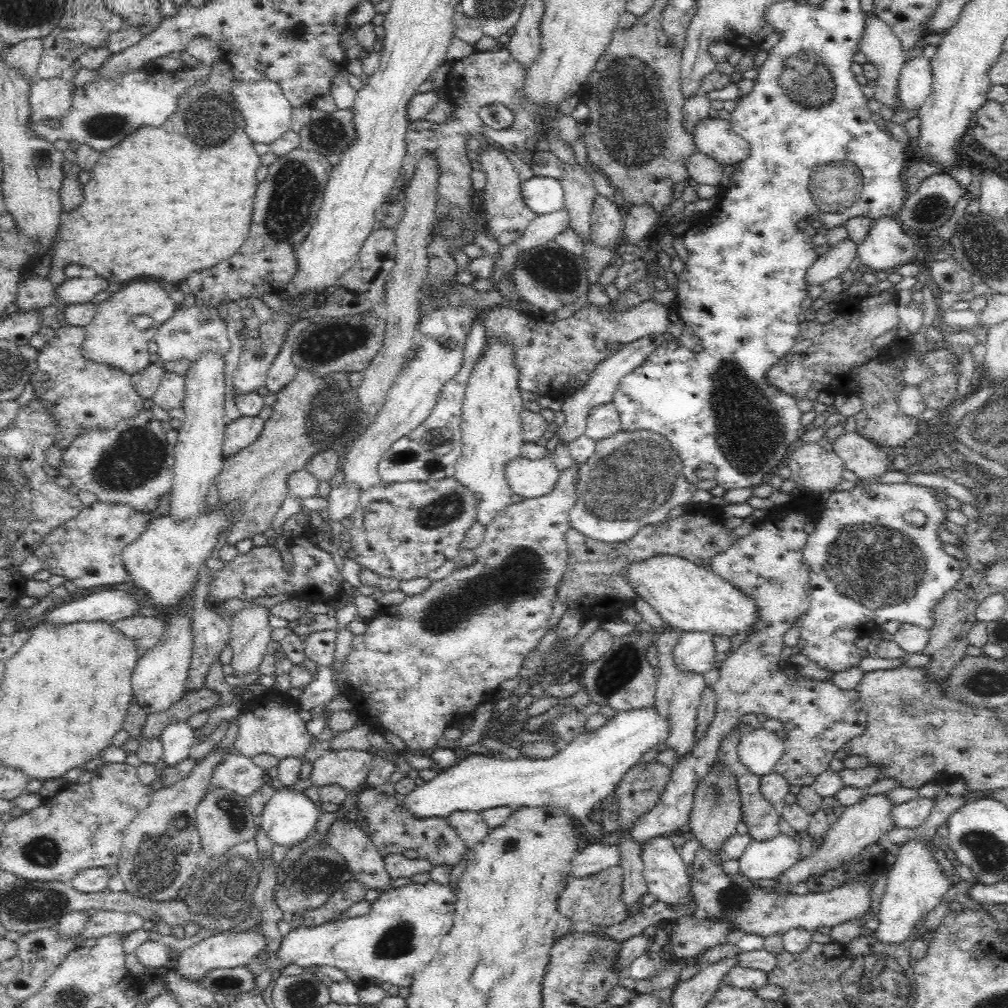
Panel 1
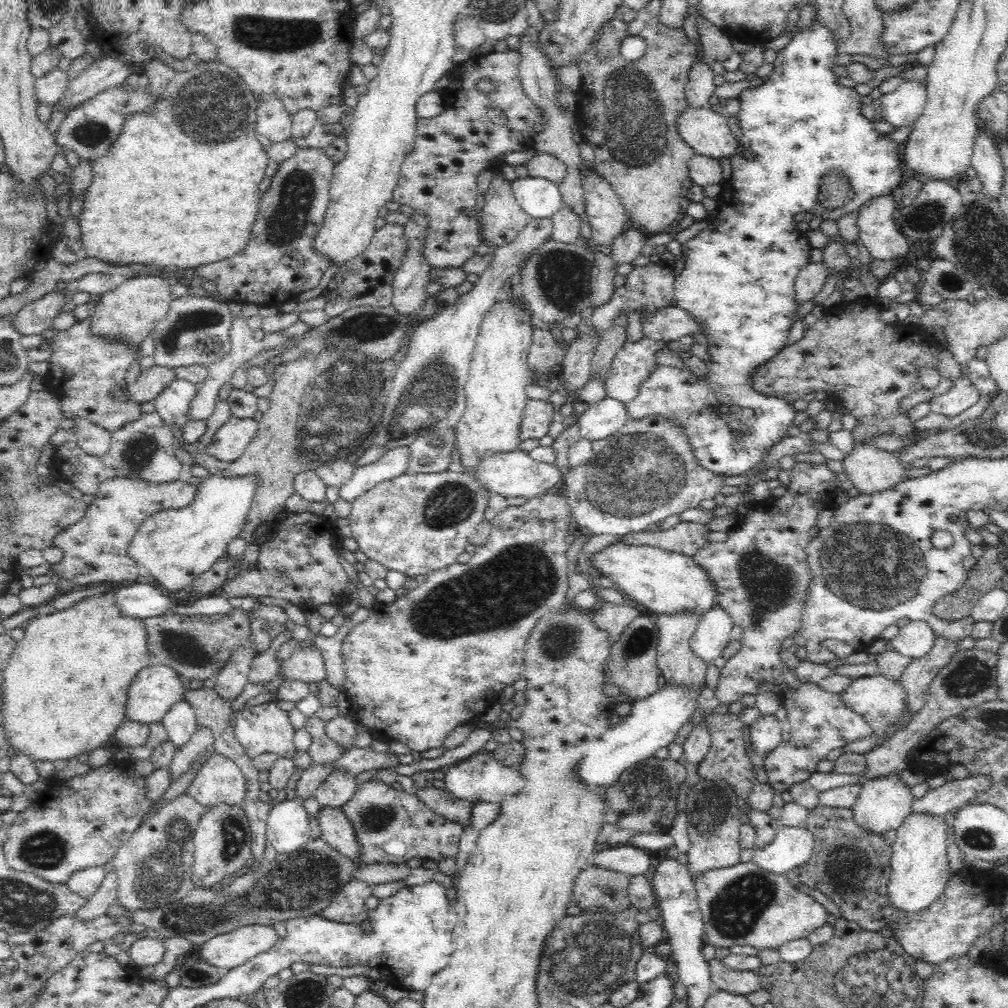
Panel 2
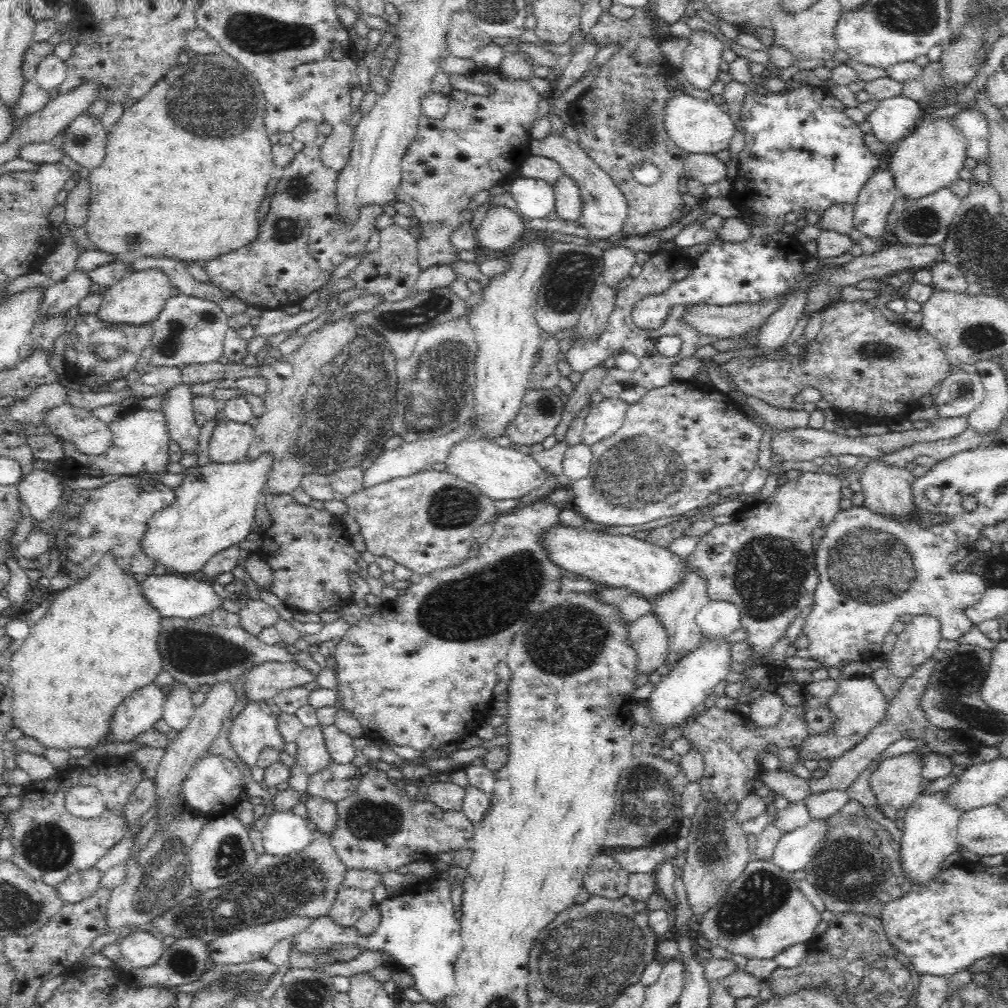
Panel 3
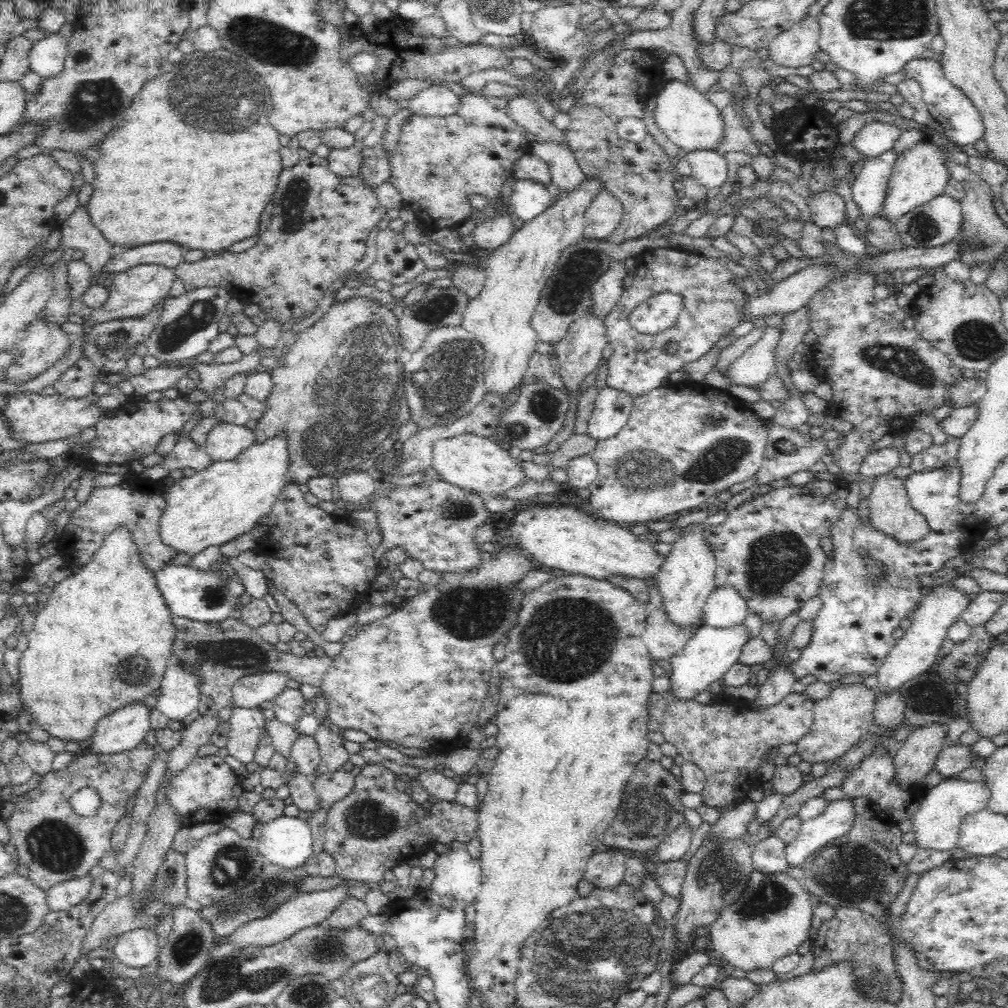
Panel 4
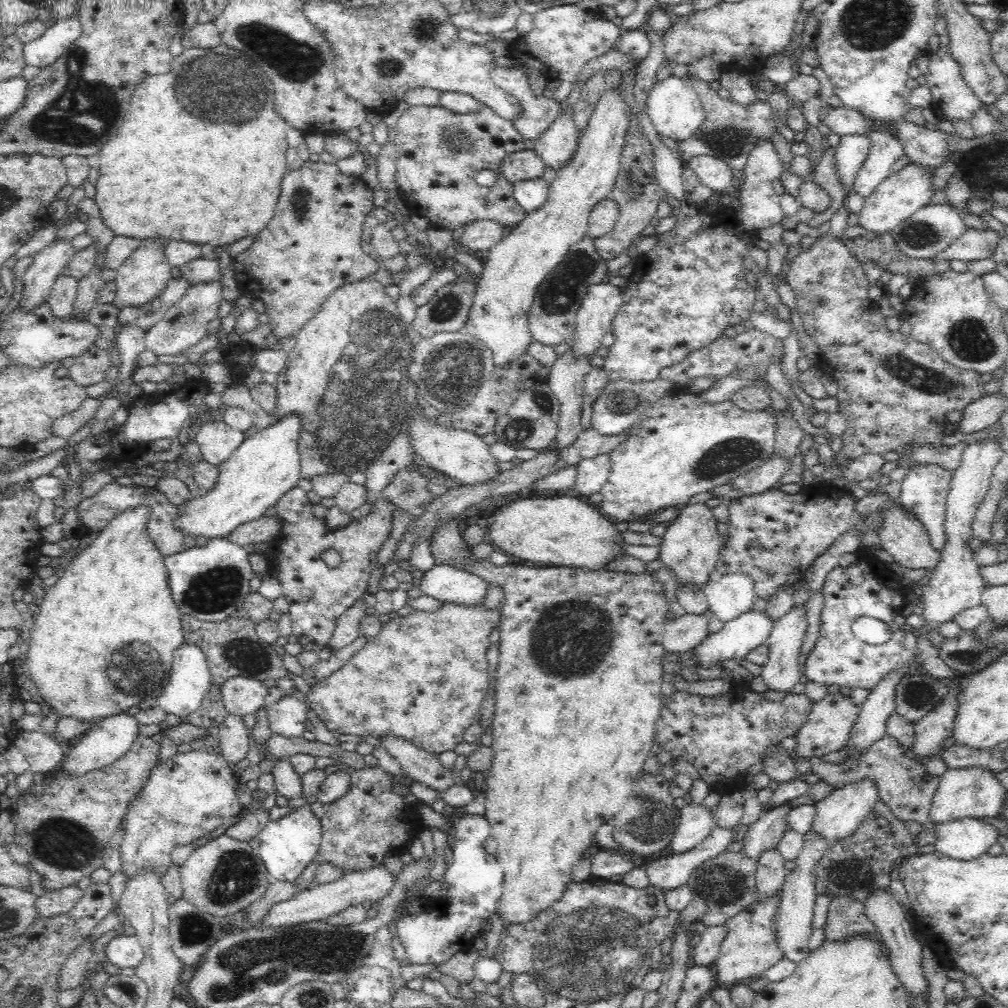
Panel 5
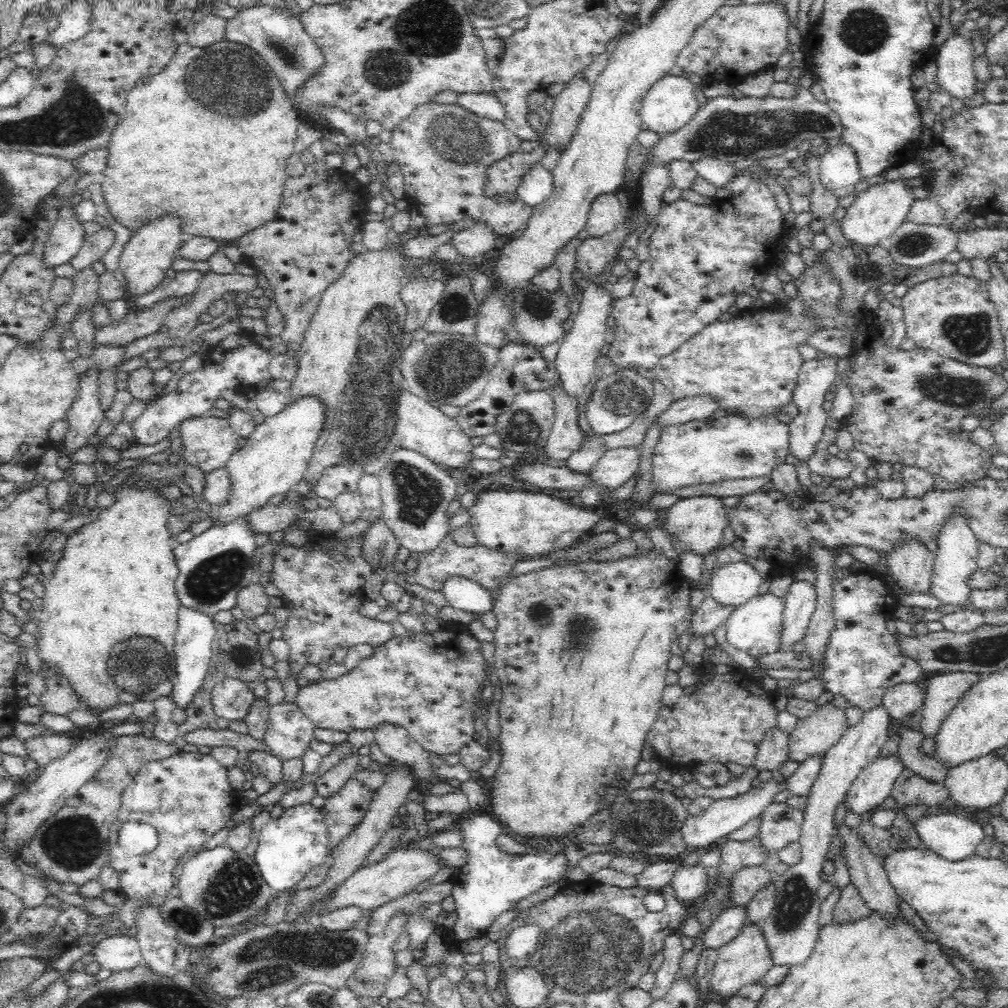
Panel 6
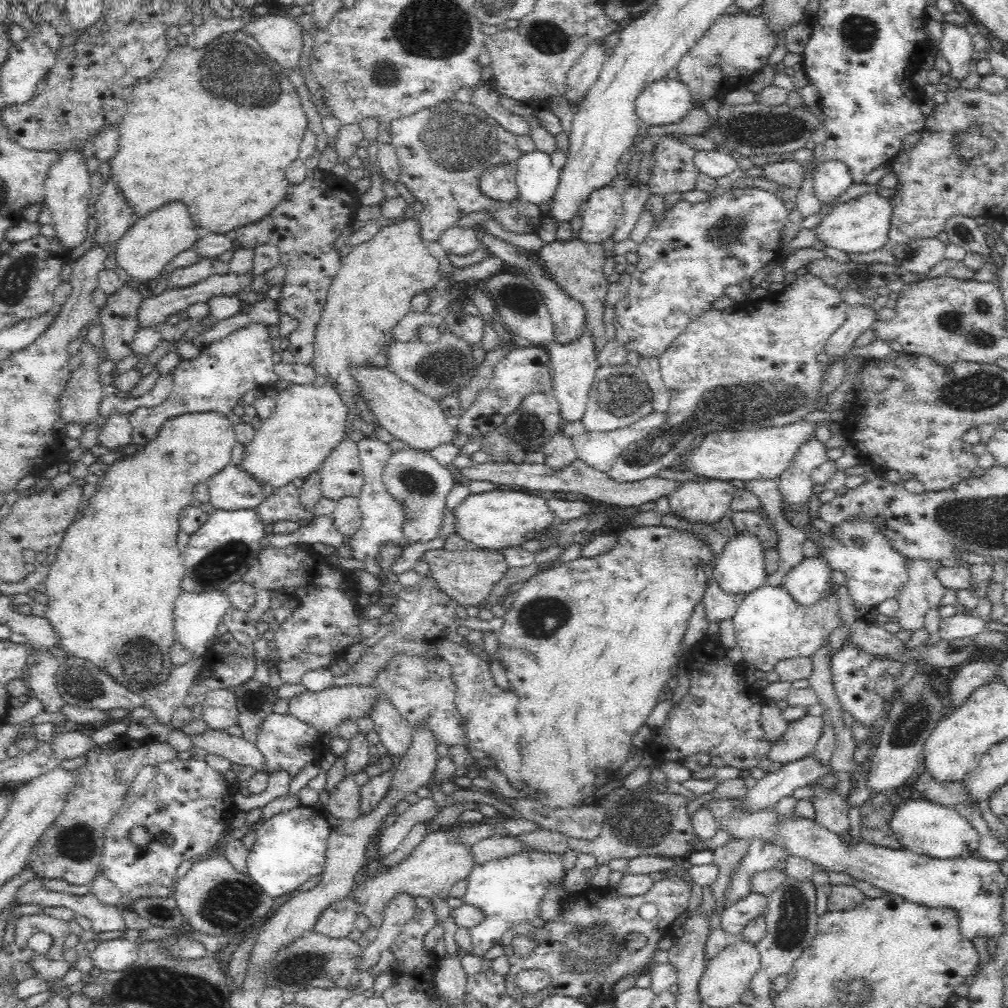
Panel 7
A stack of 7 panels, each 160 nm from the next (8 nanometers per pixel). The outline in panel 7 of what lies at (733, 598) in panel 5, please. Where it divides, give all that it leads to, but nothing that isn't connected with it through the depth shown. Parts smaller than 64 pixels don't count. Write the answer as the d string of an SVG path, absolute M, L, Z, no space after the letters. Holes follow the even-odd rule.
M736 532L724 545L713 570L715 582L726 592L744 594L766 584L764 559L767 552L753 532Z

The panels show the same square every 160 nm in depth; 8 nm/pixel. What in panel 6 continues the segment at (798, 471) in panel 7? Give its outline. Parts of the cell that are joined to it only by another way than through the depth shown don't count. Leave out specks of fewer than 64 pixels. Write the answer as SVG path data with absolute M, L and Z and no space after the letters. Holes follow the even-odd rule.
M828 355L824 359L807 360L798 371L798 384L794 389L794 405L800 413L789 424L789 453L796 459L794 467L798 463L806 463L816 451L816 444L822 438L822 430L827 419L827 413L822 408L825 402L825 394L832 384L836 384L837 376L844 359L839 356Z

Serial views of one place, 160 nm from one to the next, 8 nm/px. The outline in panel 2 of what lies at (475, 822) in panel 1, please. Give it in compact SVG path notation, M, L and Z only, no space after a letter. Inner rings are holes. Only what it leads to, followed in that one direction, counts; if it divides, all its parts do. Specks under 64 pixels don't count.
M424 788L424 790L418 790L415 796L439 816L445 817L450 821L456 821L462 827L466 827L469 824L473 804L450 795L445 789Z

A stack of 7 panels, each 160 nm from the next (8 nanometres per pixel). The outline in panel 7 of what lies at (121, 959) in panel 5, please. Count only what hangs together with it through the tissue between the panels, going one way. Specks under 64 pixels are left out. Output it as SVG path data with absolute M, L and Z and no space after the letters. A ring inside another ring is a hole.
M118 934L114 940L100 942L90 957L93 966L98 966L102 971L118 972L138 958L136 942Z

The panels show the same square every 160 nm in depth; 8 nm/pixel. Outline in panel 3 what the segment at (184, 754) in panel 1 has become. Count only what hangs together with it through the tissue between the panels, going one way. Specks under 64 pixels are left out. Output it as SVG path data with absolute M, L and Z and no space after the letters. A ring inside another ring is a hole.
M173 680L170 692L164 698L161 716L171 729L180 732L195 713L197 706L192 703L192 693L191 688Z

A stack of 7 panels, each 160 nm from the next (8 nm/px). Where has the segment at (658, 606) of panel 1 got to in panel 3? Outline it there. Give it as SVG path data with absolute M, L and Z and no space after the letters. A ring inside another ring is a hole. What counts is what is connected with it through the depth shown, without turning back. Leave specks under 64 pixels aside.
M558 520L554 526L542 530L540 543L548 559L571 577L590 579L609 587L622 586L646 598L670 590L682 580L686 570L686 560L679 559L667 548L646 541L641 534L610 534L587 526L574 527Z

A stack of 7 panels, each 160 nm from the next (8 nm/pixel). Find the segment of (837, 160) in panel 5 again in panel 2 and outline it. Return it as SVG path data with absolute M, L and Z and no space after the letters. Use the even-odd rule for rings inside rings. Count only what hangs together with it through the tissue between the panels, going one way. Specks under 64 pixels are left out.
M902 81L890 94L882 95L877 101L882 121L893 126L910 127L922 114L927 101L927 92L918 82Z

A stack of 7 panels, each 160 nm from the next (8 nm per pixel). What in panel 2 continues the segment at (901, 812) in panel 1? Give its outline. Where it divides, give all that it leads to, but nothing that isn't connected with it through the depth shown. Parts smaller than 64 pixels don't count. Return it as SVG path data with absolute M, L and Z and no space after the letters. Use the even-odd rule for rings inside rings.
M970 775L963 780L947 782L944 786L930 789L924 798L916 799L912 804L912 813L941 816L957 813L968 804L974 804L978 794L984 794L992 788L994 781L982 775Z

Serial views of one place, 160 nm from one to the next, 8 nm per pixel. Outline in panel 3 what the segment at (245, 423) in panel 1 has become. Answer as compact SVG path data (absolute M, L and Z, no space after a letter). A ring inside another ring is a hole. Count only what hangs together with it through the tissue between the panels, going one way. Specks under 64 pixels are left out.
M223 419L210 429L210 461L226 464L246 460L247 450L254 440L254 429L250 424L237 424Z

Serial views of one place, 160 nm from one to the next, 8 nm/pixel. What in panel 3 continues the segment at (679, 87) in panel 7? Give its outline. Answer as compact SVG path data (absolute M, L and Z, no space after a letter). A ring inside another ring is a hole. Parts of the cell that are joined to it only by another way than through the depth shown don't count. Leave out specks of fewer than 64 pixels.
M676 92L674 96L670 96L666 100L666 106L664 106L664 129L670 141L676 146L680 147L684 152L688 154L713 154L715 155L720 150L728 148L732 136L734 136L734 122L730 119L728 113L722 111L717 102L713 102L710 99L694 98L685 92Z

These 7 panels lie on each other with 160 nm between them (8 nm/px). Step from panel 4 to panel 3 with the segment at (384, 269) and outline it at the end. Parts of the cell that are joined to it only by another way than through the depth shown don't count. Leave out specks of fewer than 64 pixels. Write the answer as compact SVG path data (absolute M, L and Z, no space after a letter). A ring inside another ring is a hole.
M390 225L379 232L379 247L370 253L356 269L350 272L350 280L358 288L366 288L370 295L383 294L386 301L397 302L408 297L412 291L420 274L424 269L418 263L417 238L414 238L410 230L404 230L399 225Z

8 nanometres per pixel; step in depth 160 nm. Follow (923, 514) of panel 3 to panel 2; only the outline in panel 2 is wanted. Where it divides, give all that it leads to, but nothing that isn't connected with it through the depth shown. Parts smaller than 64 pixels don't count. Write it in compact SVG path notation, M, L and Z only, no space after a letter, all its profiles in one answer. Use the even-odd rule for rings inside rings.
M854 446L851 454L843 460L845 472L860 495L875 495L877 492L890 490L907 478L907 469L896 457L889 453L870 447Z

